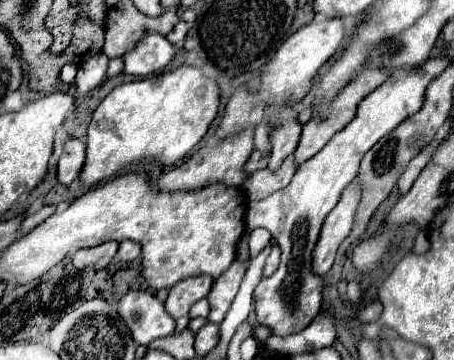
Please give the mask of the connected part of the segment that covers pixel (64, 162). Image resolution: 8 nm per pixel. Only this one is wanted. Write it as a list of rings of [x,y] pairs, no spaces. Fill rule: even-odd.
[[[71,137],[63,145],[63,155],[59,159],[59,173],[57,173],[59,183],[63,185],[75,183],[81,175],[83,163],[85,163],[85,143],[81,139]]]

